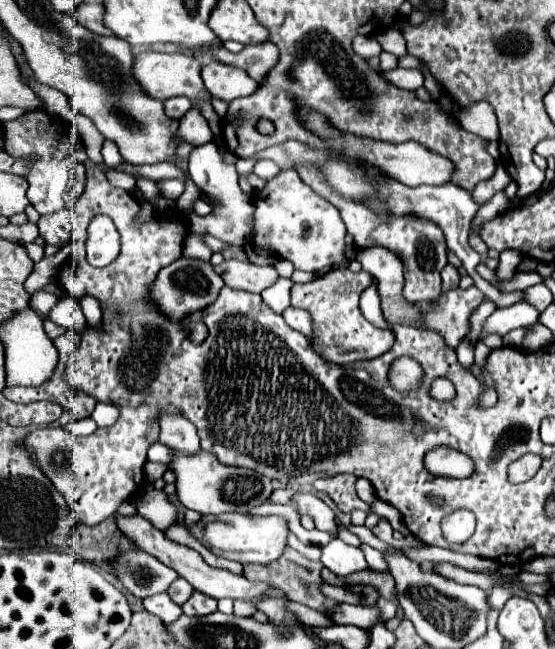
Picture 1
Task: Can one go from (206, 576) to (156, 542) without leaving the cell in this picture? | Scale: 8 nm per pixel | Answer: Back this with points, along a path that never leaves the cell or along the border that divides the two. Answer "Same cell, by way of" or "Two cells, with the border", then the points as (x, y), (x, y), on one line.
Same cell, by way of (206, 571)

